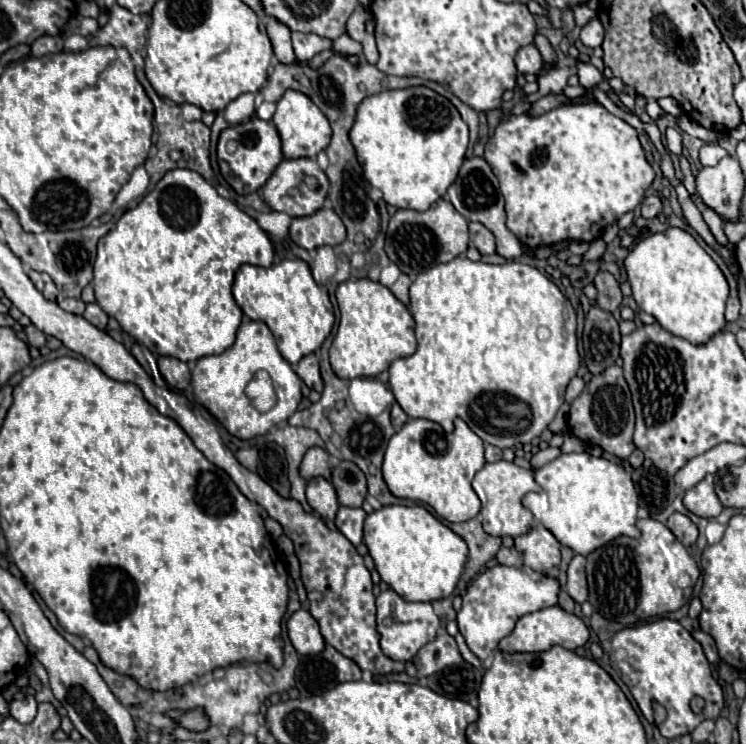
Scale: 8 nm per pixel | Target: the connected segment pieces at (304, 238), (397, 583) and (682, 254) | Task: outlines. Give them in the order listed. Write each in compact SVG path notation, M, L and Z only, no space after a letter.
M320 208L310 216L294 218L290 226L290 238L298 246L306 250L314 250L324 244L328 246L342 244L346 238L346 228L334 210Z
M382 506L366 516L364 544L380 578L404 600L434 602L450 596L462 576L468 546L422 506Z
M668 228L658 234L650 234L642 238L628 254L624 260L628 280L632 286L632 296L646 314L654 316L656 322L664 328L670 330L674 336L680 336L696 346L706 344L714 334L724 330L726 318L724 318L724 306L728 300L728 282L718 268L718 264L706 254L706 250L684 230L680 228Z

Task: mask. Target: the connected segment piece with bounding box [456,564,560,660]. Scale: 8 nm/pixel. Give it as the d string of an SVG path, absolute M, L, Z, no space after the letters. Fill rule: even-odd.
M496 564L484 570L470 590L462 598L462 610L458 612L458 630L466 638L468 648L480 658L486 660L490 652L496 650L498 642L508 636L516 624L516 620L524 614L554 606L558 602L560 584L554 578L538 574L530 568L514 568Z

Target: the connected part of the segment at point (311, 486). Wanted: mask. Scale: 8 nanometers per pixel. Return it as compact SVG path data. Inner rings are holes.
M322 476L310 478L308 486L306 486L306 498L308 498L308 504L314 508L314 512L318 512L324 520L336 518L340 504L336 500L334 486L326 478L322 478Z

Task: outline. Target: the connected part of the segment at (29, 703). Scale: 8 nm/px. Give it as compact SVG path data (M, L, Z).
M26 696L24 700L12 700L10 702L10 716L14 720L18 720L20 724L28 724L34 720L36 708L38 708L38 702L34 700L34 696Z

